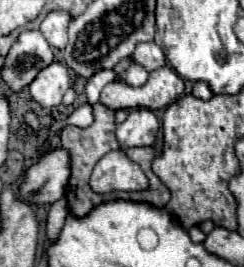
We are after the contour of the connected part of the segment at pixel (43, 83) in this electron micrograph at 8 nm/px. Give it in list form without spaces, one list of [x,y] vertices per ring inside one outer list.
[[[53,62],[45,70],[39,72],[39,76],[29,86],[29,92],[35,102],[39,102],[43,108],[55,108],[61,104],[63,94],[71,88],[71,76],[69,68],[63,62]]]

